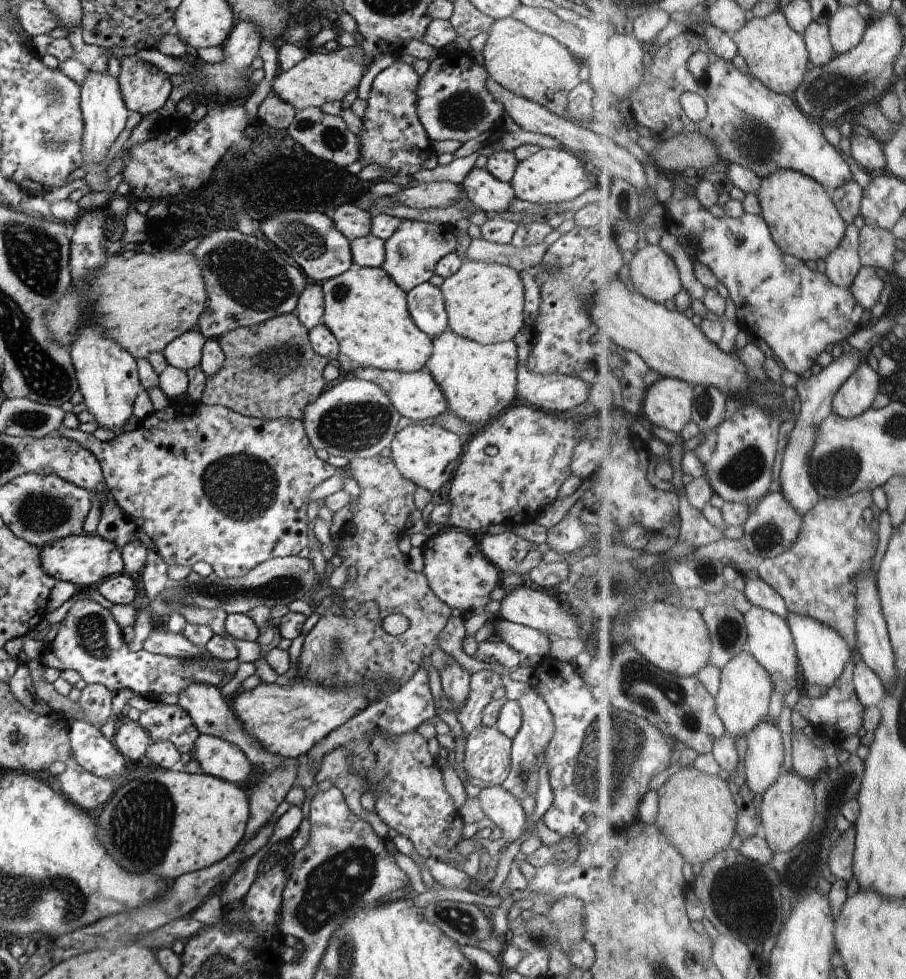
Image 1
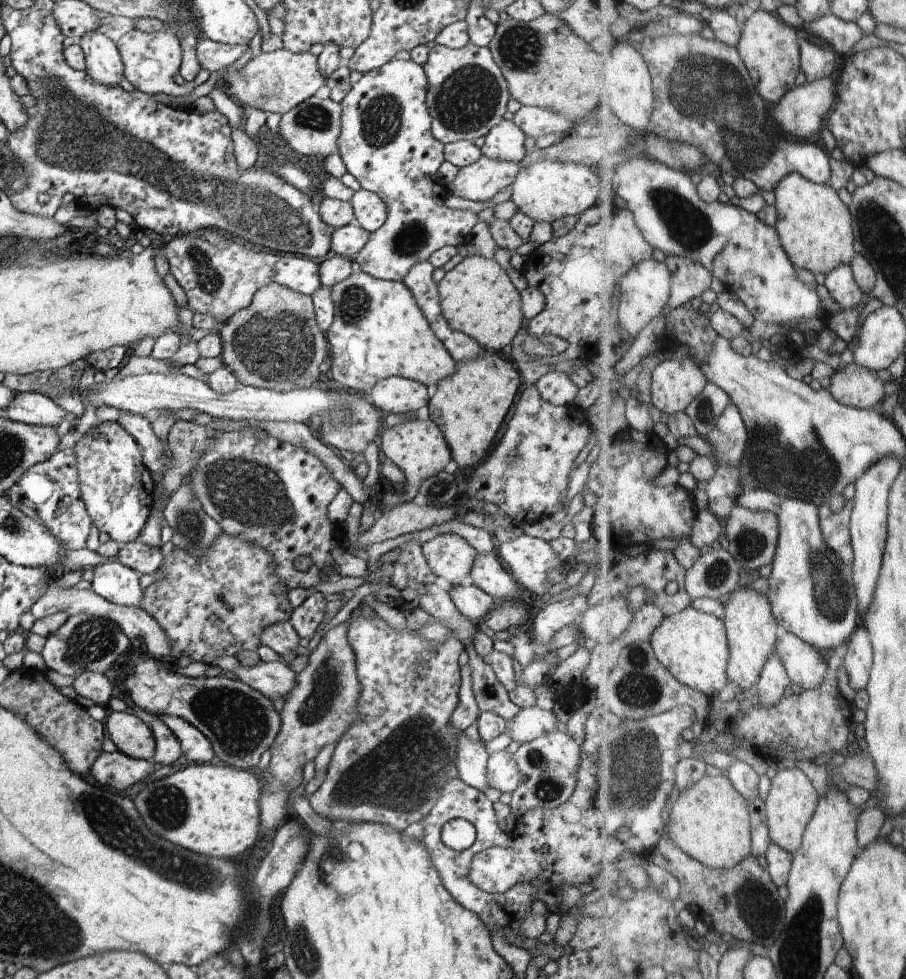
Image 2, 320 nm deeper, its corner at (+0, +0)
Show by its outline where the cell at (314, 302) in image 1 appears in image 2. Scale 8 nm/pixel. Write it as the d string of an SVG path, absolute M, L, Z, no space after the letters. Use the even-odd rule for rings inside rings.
M294 253L277 255L273 282L308 296L322 285L316 262L312 262L310 257Z

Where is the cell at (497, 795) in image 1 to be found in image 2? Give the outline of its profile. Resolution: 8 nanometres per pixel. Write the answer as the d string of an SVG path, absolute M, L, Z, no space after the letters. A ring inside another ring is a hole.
M503 749L489 756L487 777L492 788L500 792L514 792L519 785L521 774L513 754Z

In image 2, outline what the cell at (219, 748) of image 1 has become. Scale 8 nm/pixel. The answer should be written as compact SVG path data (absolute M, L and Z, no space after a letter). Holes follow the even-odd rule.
M160 715L158 718L180 742L181 753L189 763L209 764L216 759L212 744L198 728L182 718L170 715Z

